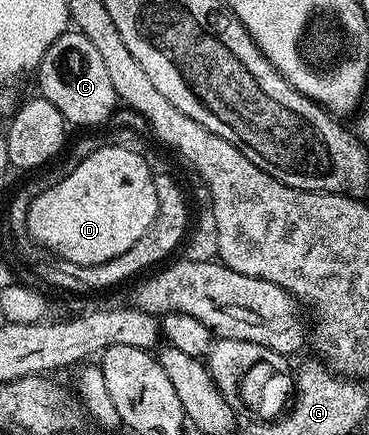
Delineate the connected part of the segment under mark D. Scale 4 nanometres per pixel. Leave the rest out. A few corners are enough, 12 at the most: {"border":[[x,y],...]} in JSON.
{"border":[[104,143],[31,199],[25,232],[75,267],[156,219],[155,170]]}

